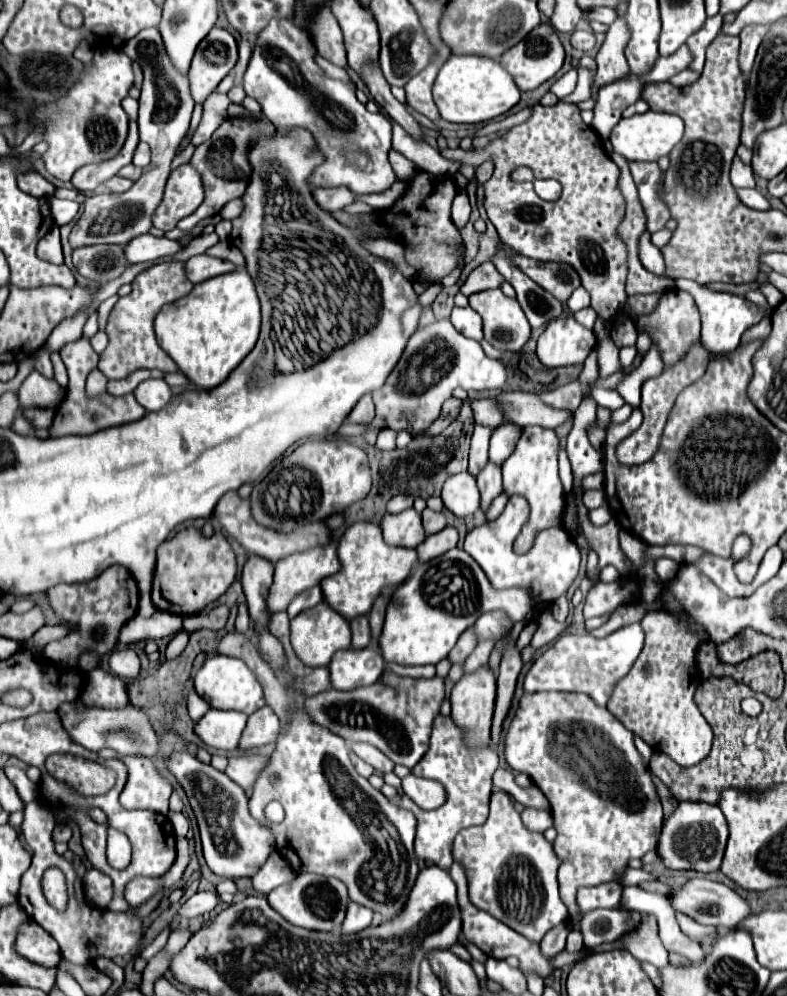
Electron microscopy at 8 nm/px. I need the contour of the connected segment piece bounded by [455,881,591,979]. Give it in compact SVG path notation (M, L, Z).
M467 881L455 883L455 885L457 885L457 903L461 905L461 921L463 921L461 935L463 935L467 941L475 943L487 957L505 959L505 957L511 957L511 955L513 955L513 957L519 959L519 969L521 969L523 973L537 973L537 975L541 975L541 977L545 979L545 977L551 975L553 969L563 969L563 967L567 967L567 965L573 965L573 963L581 961L581 959L585 959L587 955L591 955L587 949L583 949L583 951L579 951L579 953L567 953L567 951L563 951L563 953L557 957L559 961L555 961L555 957L553 957L553 963L549 963L549 961L543 957L543 961L537 963L537 959L535 959L535 941L529 941L527 937L519 935L517 931L513 931L513 929L507 927L505 923L497 921L497 919L491 917L489 913L477 911L475 905L469 901L469 895L467 895Z

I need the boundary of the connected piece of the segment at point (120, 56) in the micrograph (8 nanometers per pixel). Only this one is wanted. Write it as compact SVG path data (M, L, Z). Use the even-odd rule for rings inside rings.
M121 49L95 51L93 63L85 69L79 83L69 89L67 97L61 97L57 105L53 103L37 111L37 119L47 123L45 141L49 143L49 151L43 155L43 161L53 177L69 181L79 167L113 159L121 151L129 123L121 101L129 95L131 85L131 59Z

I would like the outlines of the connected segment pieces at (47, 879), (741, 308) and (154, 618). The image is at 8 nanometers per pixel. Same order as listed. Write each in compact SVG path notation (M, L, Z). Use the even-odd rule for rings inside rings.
M49 869L43 875L43 889L49 903L57 909L65 909L67 905L67 891L65 891L65 877L59 869Z
M677 279L675 285L679 289L685 289L687 293L691 293L695 297L695 303L697 303L699 313L701 313L701 345L711 353L731 353L731 351L735 351L741 335L749 327L757 325L763 319L763 309L753 305L745 297L723 293L723 291L713 291L713 289L707 289L705 285L701 285L697 281L689 281L689 279Z
M155 611L147 619L135 615L121 629L121 643L127 645L133 641L173 637L181 631L181 627L183 627L183 617L179 617L179 615L171 615L171 613L163 613L163 611Z

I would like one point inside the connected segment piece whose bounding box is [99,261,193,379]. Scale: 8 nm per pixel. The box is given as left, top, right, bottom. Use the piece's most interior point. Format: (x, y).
(132, 345)

